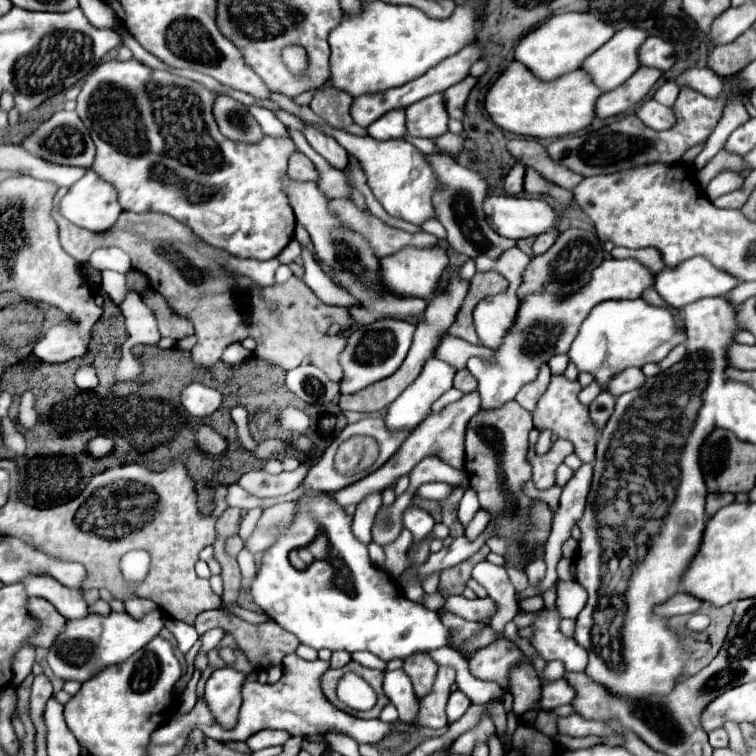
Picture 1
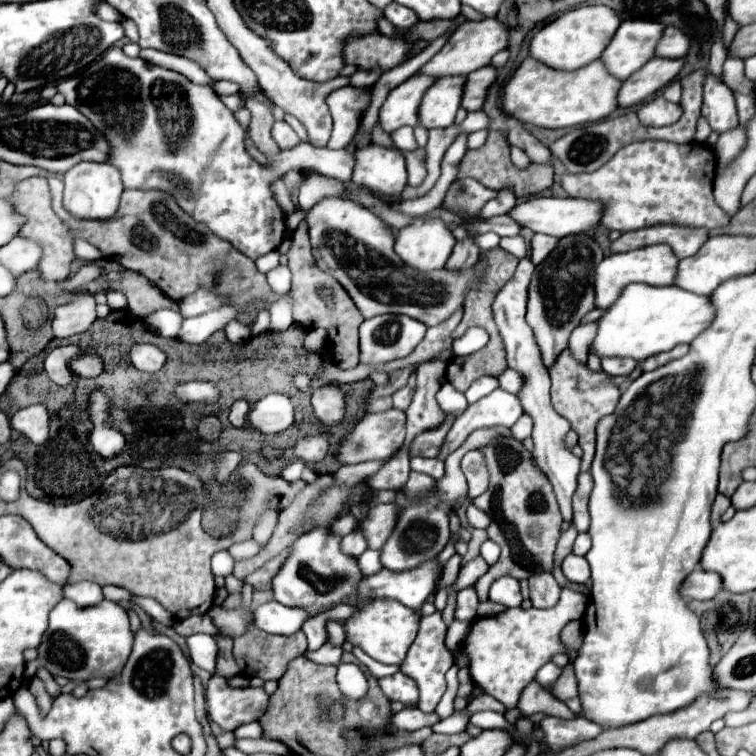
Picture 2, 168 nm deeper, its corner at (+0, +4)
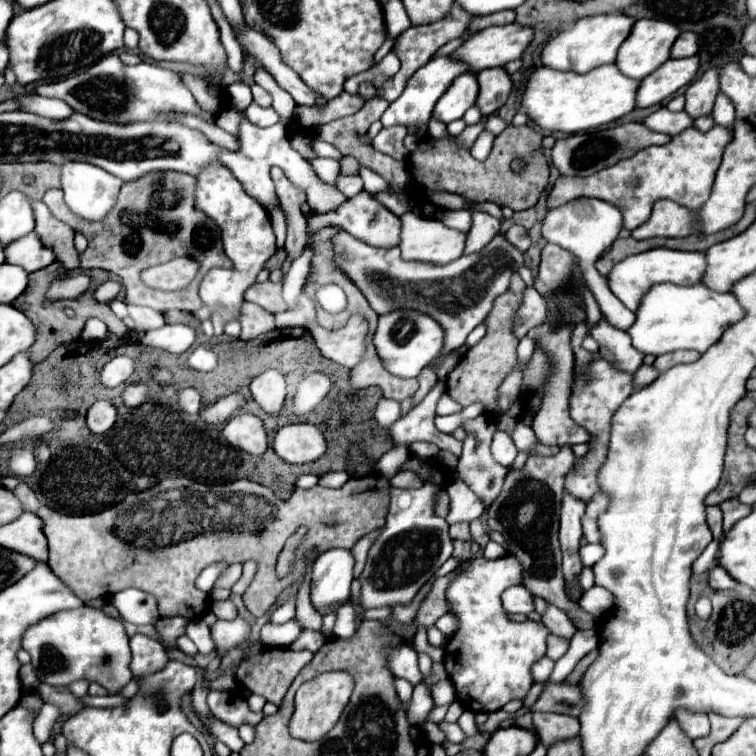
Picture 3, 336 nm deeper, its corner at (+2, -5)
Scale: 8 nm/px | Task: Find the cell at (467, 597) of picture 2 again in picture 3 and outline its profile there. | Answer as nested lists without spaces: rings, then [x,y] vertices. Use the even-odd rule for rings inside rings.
[[[448,612],[448,614],[444,614],[442,618],[438,618],[438,622],[434,624],[446,638],[450,638],[454,632],[456,632],[456,616],[452,614],[452,612]]]

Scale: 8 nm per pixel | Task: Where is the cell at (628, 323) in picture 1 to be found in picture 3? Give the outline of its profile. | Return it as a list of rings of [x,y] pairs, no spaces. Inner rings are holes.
[[[696,282],[692,286],[678,284],[658,284],[652,286],[650,292],[640,302],[636,312],[636,322],[628,330],[632,342],[644,354],[666,354],[674,350],[696,350],[706,352],[712,344],[716,344],[724,330],[742,320],[746,314],[740,302],[732,292],[714,292],[704,282]]]

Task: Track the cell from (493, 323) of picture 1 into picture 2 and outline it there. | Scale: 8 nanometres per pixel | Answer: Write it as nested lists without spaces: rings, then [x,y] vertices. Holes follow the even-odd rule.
[[[528,257],[520,259],[518,269],[514,273],[514,277],[496,293],[494,301],[492,301],[492,315],[494,315],[494,323],[498,327],[498,333],[502,337],[504,343],[504,351],[506,351],[506,361],[508,367],[518,371],[524,379],[524,385],[520,389],[520,393],[516,395],[522,403],[522,409],[526,415],[532,417],[534,421],[534,431],[532,431],[532,439],[534,439],[534,457],[540,465],[540,469],[546,473],[546,477],[550,479],[562,517],[566,521],[572,521],[572,493],[576,491],[576,477],[580,473],[580,459],[572,455],[572,451],[568,451],[564,447],[564,435],[570,431],[568,421],[564,421],[564,417],[560,417],[550,403],[550,377],[548,371],[542,363],[542,353],[540,347],[536,343],[536,337],[532,335],[530,325],[524,319],[526,313],[526,289],[528,289],[528,281],[532,277],[534,265]]]

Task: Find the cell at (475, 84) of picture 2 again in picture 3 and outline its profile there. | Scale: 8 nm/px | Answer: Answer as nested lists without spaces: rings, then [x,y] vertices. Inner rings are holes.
[[[504,68],[480,70],[478,84],[480,84],[480,94],[478,94],[476,106],[480,108],[480,112],[484,116],[494,114],[500,106],[504,106],[504,102],[510,96],[510,90],[512,90],[510,74]]]

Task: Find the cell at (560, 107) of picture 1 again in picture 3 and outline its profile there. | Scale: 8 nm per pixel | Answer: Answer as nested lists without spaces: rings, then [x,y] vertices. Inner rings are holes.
[[[616,64],[598,66],[590,74],[560,72],[552,68],[538,68],[522,94],[522,108],[544,130],[576,134],[604,124],[610,124],[636,108],[636,90],[640,82],[624,76]]]

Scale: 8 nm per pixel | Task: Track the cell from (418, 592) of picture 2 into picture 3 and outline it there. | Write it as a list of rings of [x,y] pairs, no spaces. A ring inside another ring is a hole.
[[[290,620],[282,626],[274,626],[268,622],[262,626],[260,638],[268,646],[290,646],[300,636],[300,632],[302,632],[302,628],[298,626],[296,620]]]

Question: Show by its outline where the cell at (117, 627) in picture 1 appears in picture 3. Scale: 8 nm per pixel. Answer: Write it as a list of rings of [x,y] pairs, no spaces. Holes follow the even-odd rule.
[[[82,606],[82,608],[74,608],[74,610],[62,610],[56,612],[52,616],[42,618],[40,622],[36,622],[34,626],[30,626],[24,636],[22,636],[22,648],[32,656],[32,666],[38,674],[38,678],[42,682],[54,684],[54,686],[68,686],[74,680],[90,680],[90,682],[98,682],[102,684],[110,694],[118,694],[130,680],[130,646],[128,646],[128,636],[124,632],[122,622],[106,616],[102,610],[98,608],[90,608],[90,606]]]

